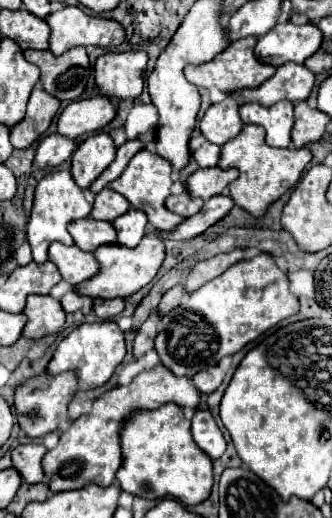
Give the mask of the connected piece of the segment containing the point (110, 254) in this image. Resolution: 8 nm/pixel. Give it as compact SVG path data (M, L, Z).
M150 228L136 248L124 248L120 244L102 244L94 250L94 256L100 262L100 272L92 280L78 284L78 292L92 298L126 298L152 282L166 258L166 248L160 232L156 228Z

